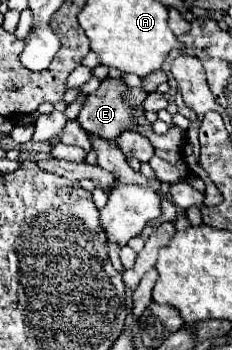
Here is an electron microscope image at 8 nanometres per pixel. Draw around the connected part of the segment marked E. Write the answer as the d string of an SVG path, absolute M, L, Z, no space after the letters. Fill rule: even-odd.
M107 77L103 79L101 87L87 95L79 115L77 115L77 121L81 123L81 127L87 131L87 133L93 133L93 135L99 135L99 137L105 137L109 141L115 141L123 131L137 131L137 115L145 115L145 109L143 105L129 105L129 101L125 99L129 87L125 85L125 81L119 77L119 79L113 79L113 77Z

